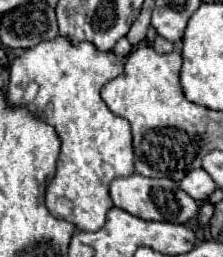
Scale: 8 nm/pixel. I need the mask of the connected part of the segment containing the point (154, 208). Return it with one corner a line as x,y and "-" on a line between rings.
134,173
126,179
114,179
110,185
110,195
116,207
148,221
168,221
182,225
198,215
198,203
170,179
148,179

